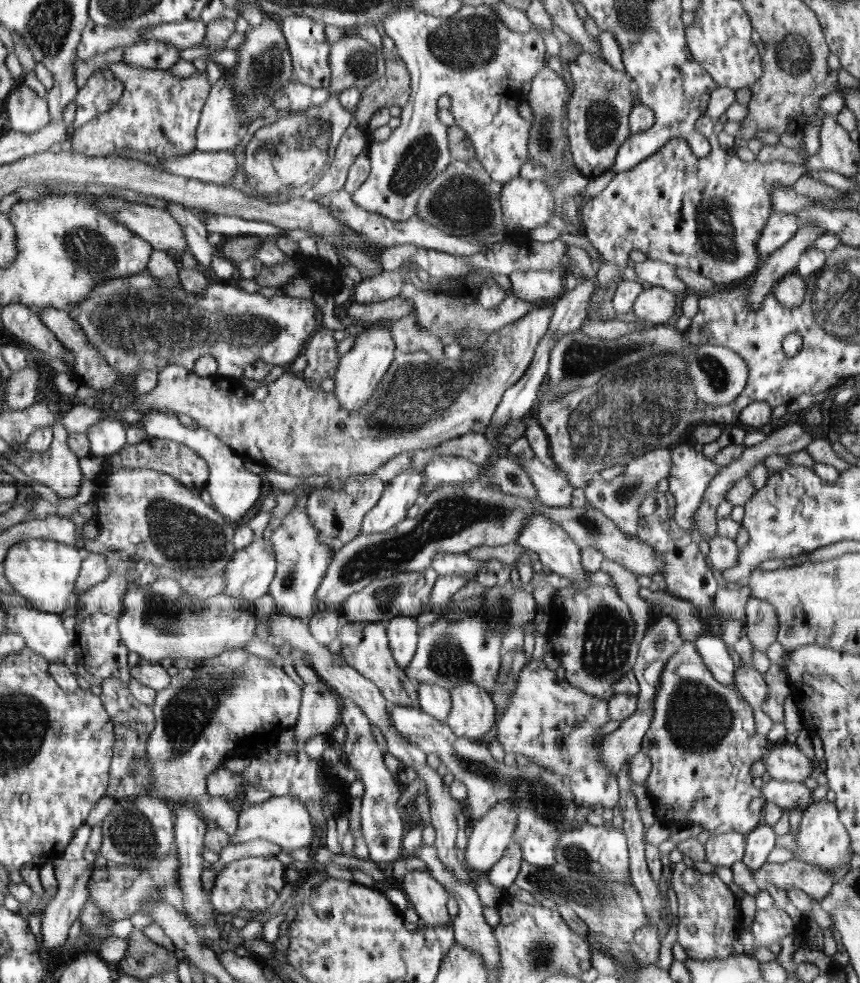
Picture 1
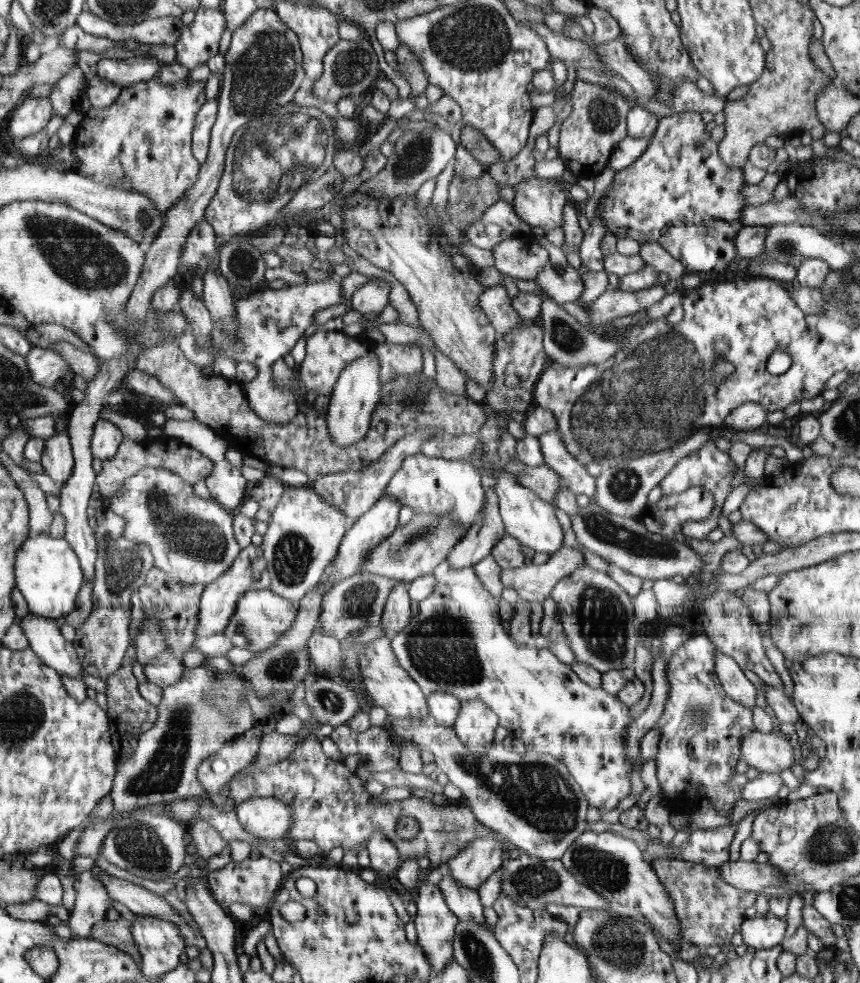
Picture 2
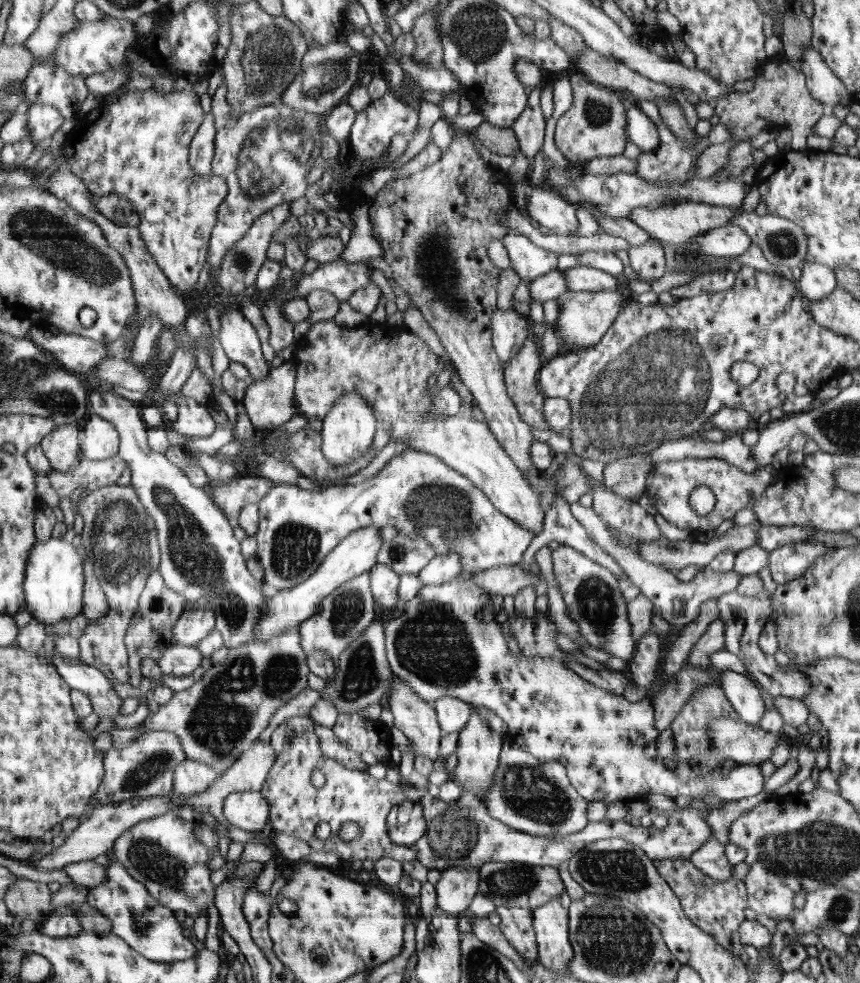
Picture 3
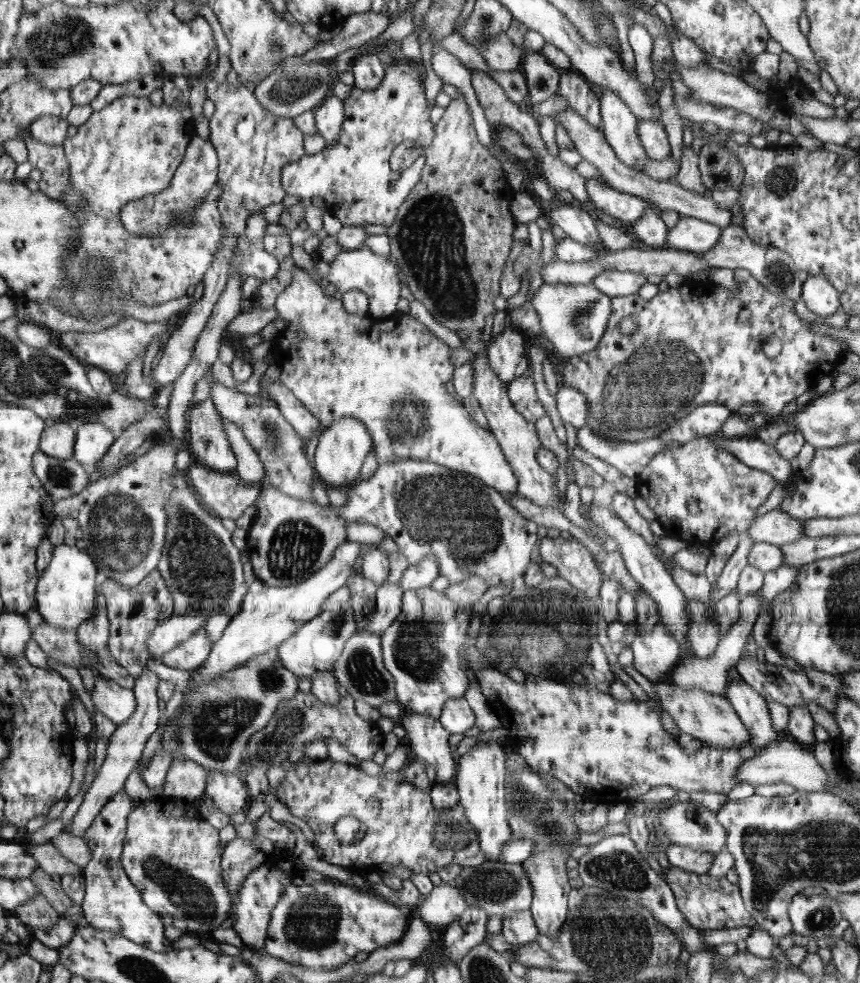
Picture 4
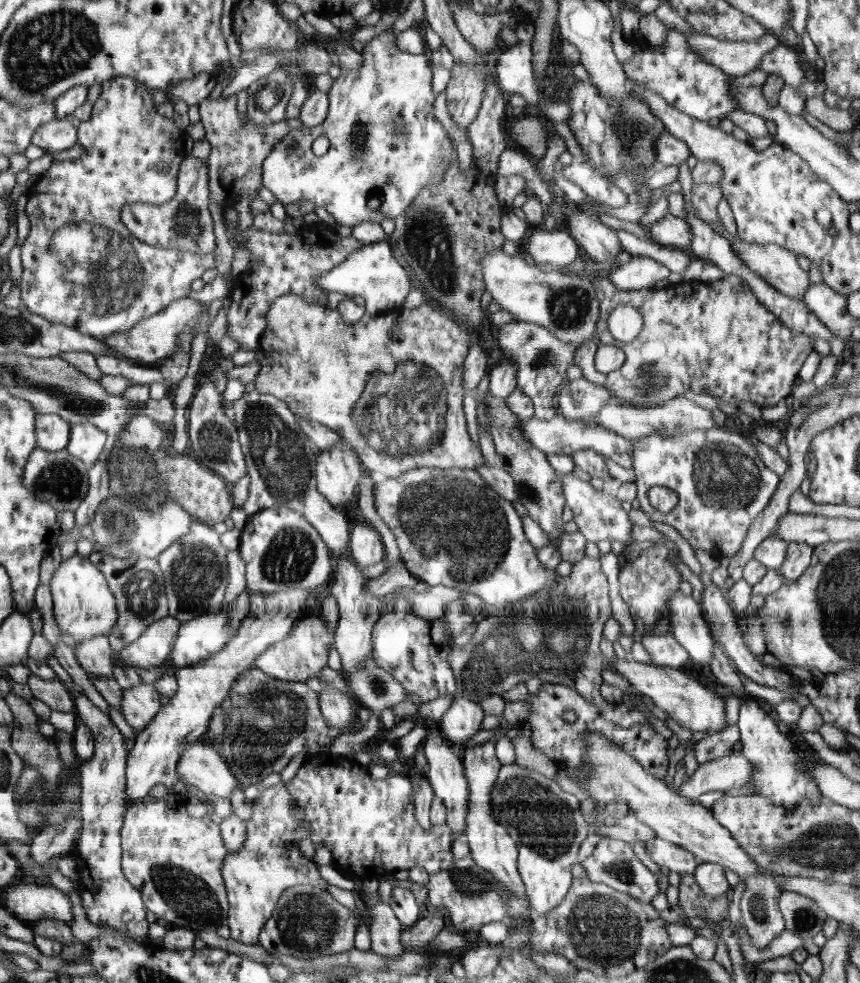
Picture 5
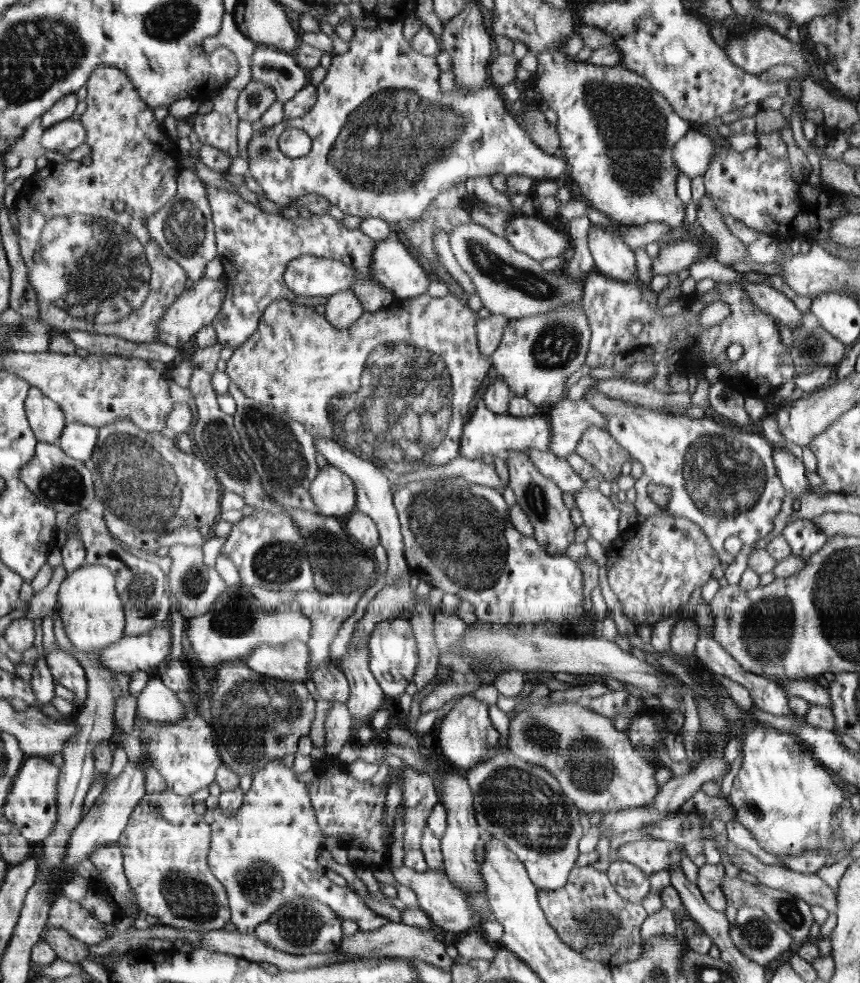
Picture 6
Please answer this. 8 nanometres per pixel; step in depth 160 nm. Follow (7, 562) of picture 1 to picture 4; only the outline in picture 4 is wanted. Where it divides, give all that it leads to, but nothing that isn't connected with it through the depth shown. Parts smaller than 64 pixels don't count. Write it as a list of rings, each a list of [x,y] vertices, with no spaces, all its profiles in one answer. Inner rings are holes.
[[[80,544],[56,546],[52,558],[46,570],[42,571],[42,575],[38,575],[38,606],[34,609],[41,614],[44,622],[76,631],[82,623],[93,618],[97,610],[100,580],[97,576],[96,562],[84,550],[84,546],[80,550]]]

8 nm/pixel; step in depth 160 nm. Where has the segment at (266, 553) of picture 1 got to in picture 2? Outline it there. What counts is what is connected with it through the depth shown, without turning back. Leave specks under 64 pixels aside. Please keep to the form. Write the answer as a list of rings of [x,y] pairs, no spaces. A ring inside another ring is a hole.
[[[251,544],[242,549],[241,554],[234,560],[233,567],[225,575],[220,576],[213,583],[205,585],[204,592],[200,595],[200,604],[198,605],[198,622],[195,630],[197,638],[221,634],[223,628],[228,624],[232,613],[235,613],[235,602],[248,589],[268,589],[270,583],[267,560],[262,554],[261,547]]]

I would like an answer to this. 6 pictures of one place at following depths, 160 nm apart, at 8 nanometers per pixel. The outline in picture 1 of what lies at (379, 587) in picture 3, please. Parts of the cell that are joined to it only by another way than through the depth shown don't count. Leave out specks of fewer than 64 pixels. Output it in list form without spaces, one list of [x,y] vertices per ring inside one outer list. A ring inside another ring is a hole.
[[[395,616],[388,621],[389,645],[399,667],[410,664],[417,649],[418,625],[411,616]]]

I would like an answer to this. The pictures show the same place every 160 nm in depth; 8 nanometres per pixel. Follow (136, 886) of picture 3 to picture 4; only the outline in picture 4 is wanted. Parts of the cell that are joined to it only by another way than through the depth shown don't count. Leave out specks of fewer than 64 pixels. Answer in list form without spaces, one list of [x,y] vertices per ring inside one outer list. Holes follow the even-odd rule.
[[[122,789],[110,798],[110,802],[100,810],[93,824],[86,830],[83,838],[88,842],[92,859],[82,872],[85,880],[85,896],[81,905],[84,919],[94,928],[117,932],[128,940],[153,949],[154,952],[171,951],[172,940],[164,935],[168,920],[143,902],[140,890],[132,884],[121,863],[127,819],[134,806],[138,805]]]

